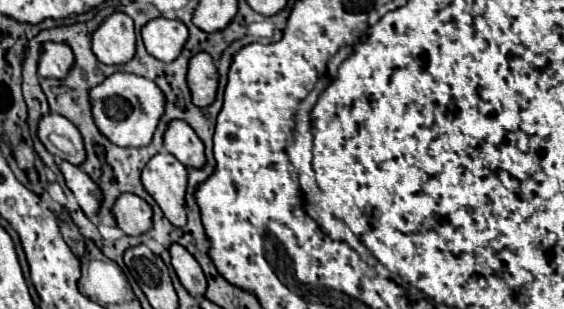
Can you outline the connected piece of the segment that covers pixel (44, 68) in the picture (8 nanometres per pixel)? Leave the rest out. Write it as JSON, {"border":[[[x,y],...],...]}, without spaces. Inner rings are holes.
{"border":[[[46,42],[42,58],[38,62],[38,74],[44,78],[64,78],[72,68],[74,54],[68,44]]]}

